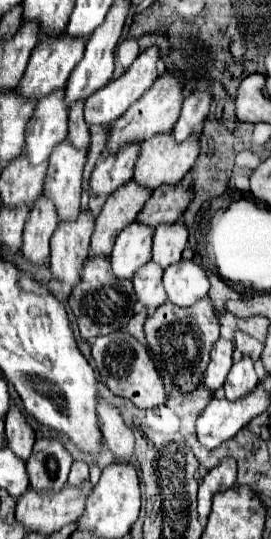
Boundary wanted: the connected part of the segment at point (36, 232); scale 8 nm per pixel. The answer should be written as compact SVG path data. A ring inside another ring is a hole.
M42 193L34 207L30 209L26 227L24 227L24 243L22 253L30 263L44 265L50 257L50 237L58 225L58 213L54 209L54 203Z

